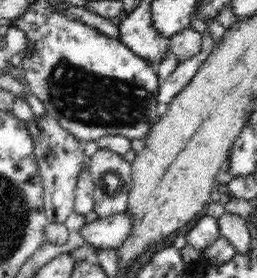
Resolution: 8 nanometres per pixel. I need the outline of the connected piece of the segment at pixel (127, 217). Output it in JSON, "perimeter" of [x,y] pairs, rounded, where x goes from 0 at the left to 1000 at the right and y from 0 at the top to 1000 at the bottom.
{"perimeter":[[[471,763],[416,784],[377,784],[346,806],[331,802],[307,842],[339,878],[389,896],[451,896],[494,863],[510,835],[514,770]]]}

